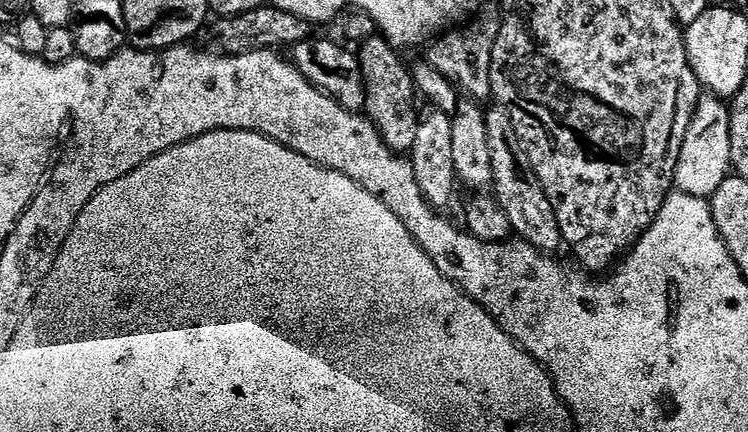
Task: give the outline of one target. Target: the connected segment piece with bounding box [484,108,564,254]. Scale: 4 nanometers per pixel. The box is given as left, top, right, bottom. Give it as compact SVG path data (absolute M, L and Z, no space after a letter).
M493 108L485 113L484 125L486 126L487 142L489 143L491 180L492 180L492 196L499 206L500 211L506 214L513 233L525 244L530 244L545 254L554 254L559 247L563 247L563 236L561 234L560 223L557 215L554 214L550 200L547 198L542 186L537 182L536 176L533 174L532 167L529 166L525 152L521 148L520 140L517 132L514 130L513 122L510 121L508 115L503 109Z

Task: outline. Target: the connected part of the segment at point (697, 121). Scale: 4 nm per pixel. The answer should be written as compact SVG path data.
M703 93L696 104L690 126L687 127L682 151L675 168L673 185L682 193L694 197L710 198L715 190L732 172L732 155L730 154L731 109L721 98L712 93Z

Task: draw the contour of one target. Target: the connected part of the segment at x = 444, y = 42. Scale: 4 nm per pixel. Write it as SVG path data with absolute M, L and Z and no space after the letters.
M485 6L471 17L467 22L443 33L427 49L427 63L432 64L434 70L455 85L465 97L476 102L488 100L492 94L492 83L490 82L490 66L494 54L494 42L498 42L500 33L500 10L496 6Z

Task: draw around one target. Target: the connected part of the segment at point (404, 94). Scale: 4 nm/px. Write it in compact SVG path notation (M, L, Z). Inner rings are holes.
M379 34L365 39L358 48L360 73L364 79L363 111L393 154L408 154L414 146L414 134L418 134L418 112L412 109L418 101L418 93L409 65L404 65L400 56L401 53Z

